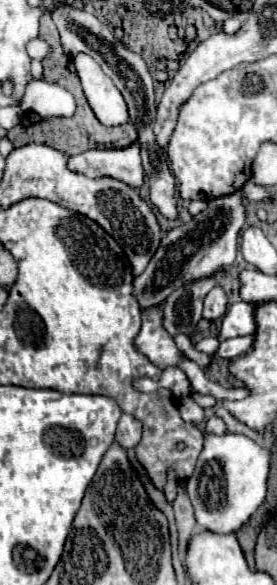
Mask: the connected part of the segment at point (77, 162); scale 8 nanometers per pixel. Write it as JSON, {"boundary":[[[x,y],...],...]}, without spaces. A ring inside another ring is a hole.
{"boundary":[[[133,142],[127,148],[109,148],[109,150],[87,150],[83,154],[71,156],[69,168],[85,176],[113,176],[125,184],[139,188],[143,184],[143,166],[141,166],[141,146]]]}

